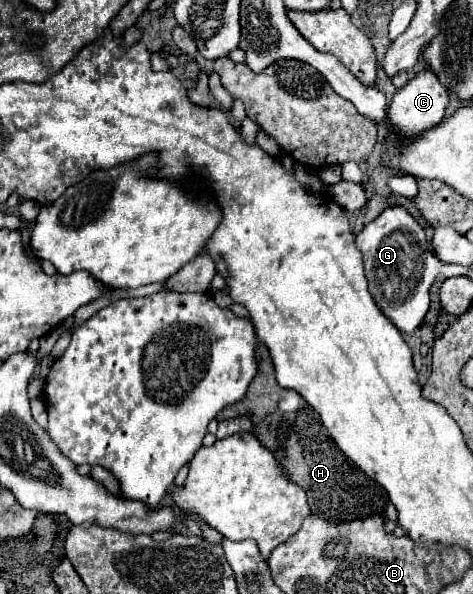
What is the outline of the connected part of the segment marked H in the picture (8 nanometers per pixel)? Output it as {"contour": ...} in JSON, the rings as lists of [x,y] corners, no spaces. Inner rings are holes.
{"contour":[[[263,343],[255,345],[255,359],[259,365],[255,381],[249,385],[241,401],[217,413],[217,421],[245,415],[245,413],[251,415],[255,423],[257,439],[261,441],[263,447],[275,453],[275,459],[281,465],[283,473],[289,479],[293,479],[293,483],[305,489],[311,513],[327,521],[351,521],[351,519],[365,519],[369,515],[383,515],[389,505],[387,493],[379,483],[369,479],[357,465],[347,463],[345,455],[341,453],[341,449],[335,445],[335,441],[323,427],[319,415],[311,407],[305,407],[303,413],[283,413],[277,407],[283,389],[275,381],[271,355]],[[341,467],[349,467],[349,469],[341,469]]]}

